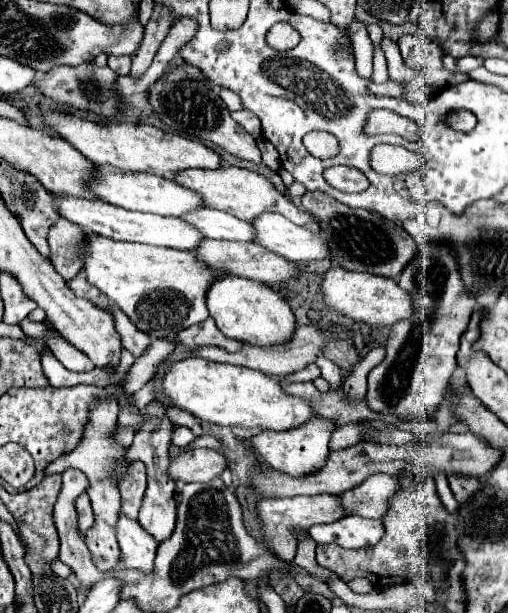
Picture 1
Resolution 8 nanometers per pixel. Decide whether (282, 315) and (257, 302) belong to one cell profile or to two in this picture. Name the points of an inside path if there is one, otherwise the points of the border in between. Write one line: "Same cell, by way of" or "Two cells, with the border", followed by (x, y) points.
Same cell, by way of (268, 306)

